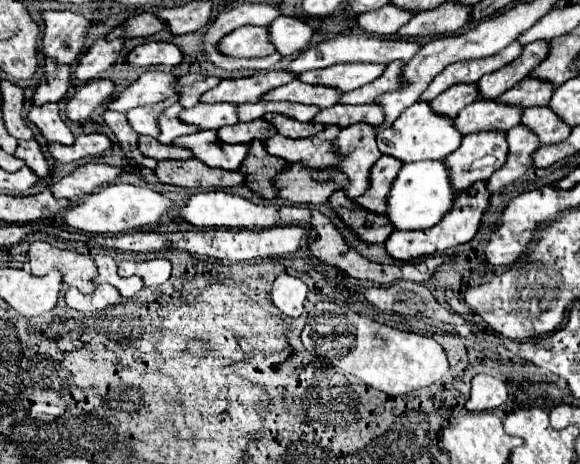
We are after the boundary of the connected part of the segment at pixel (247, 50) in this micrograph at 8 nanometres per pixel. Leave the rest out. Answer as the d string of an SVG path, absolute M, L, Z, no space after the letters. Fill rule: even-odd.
M245 25L235 29L231 35L225 35L219 41L219 51L227 57L265 57L275 53L273 43L269 41L267 27L253 27Z

